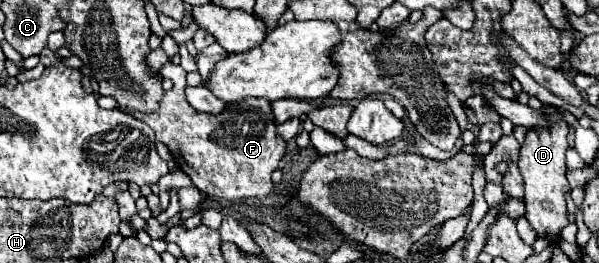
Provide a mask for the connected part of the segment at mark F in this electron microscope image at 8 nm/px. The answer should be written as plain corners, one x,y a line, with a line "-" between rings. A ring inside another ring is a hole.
166,36
162,50
168,54
168,62
162,66
160,74
174,82
174,88
164,92
160,108
154,110
154,114
132,112
132,116
140,118
156,132
156,140
170,148
182,172
186,172
210,198
242,200
270,194
274,188
270,174
278,168
280,158
286,154
286,140
276,132
270,102
266,102
266,98
242,98
242,102
226,104
222,114
196,112
188,106
184,96
187,73
182,66
174,66
171,61
172,56
178,54
178,44

